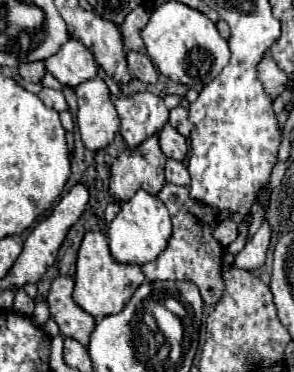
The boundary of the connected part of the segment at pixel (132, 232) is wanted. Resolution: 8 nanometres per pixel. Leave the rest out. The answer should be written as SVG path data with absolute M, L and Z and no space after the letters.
M138 191L130 201L122 203L120 213L110 223L110 229L108 229L110 253L118 263L144 265L158 259L158 255L168 247L170 235L172 235L172 221L166 205L158 197L146 191Z

